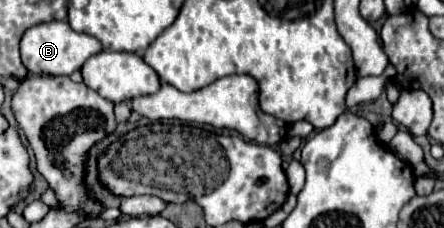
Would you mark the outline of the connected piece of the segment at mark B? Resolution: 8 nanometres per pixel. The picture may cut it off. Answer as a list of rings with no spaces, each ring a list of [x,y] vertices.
[[[49,21],[29,27],[21,37],[21,61],[31,73],[47,73],[47,75],[71,75],[77,71],[91,55],[99,53],[101,43],[87,35],[77,33],[69,27],[67,21]]]

